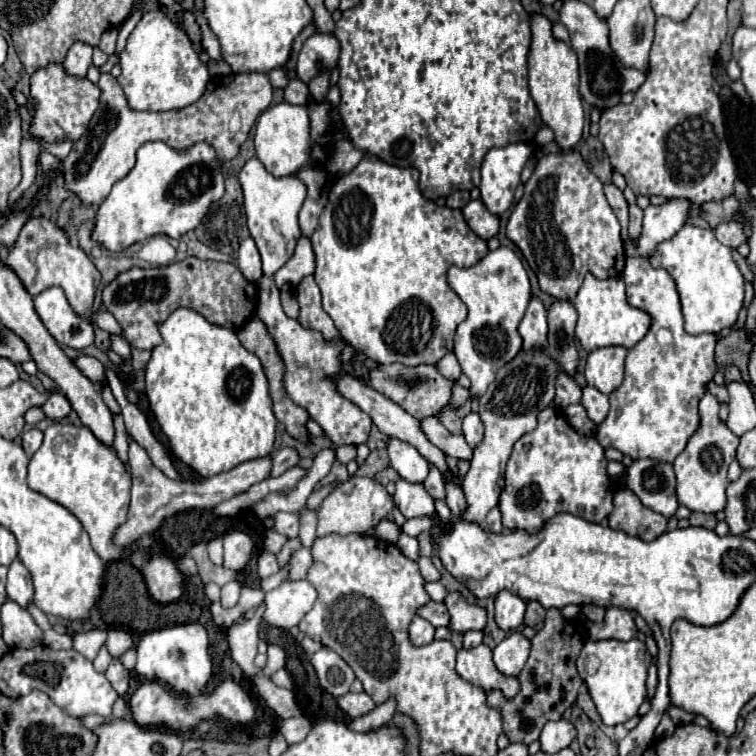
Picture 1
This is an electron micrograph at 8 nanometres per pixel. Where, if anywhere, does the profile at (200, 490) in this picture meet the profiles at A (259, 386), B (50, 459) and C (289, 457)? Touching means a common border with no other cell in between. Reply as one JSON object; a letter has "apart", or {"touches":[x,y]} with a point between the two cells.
{"A":{"touches":[236,465]},"B":{"touches":[125,514]},"C":{"touches":[272,464]}}

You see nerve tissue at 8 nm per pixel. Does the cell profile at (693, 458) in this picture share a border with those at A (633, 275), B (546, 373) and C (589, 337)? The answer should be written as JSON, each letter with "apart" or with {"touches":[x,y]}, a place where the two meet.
{"A":{"touches":[694,431]},"B":"apart","C":"apart"}

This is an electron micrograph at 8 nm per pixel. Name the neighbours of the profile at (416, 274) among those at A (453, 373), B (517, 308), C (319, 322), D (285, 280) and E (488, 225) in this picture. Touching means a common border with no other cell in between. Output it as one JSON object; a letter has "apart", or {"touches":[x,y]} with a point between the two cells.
{"A":{"touches":[444,355]},"B":{"touches":[458,294]},"C":{"touches":[325,310]},"D":{"touches":[314,255]},"E":{"touches":[471,228]}}

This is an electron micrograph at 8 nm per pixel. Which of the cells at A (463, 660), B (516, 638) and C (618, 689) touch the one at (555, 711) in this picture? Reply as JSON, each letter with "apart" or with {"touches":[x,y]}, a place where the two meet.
{"A":{"touches":[504,693]},"B":{"touches":[527,658]},"C":{"touches":[576,661]}}

